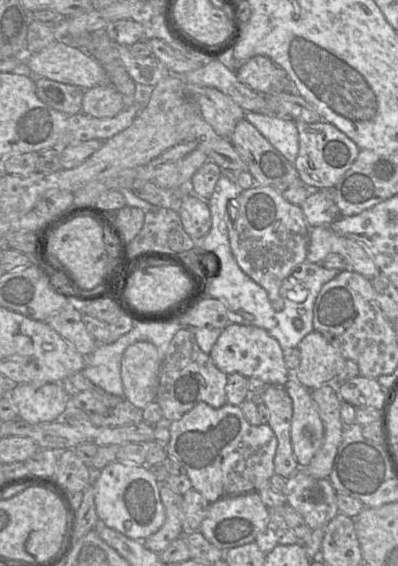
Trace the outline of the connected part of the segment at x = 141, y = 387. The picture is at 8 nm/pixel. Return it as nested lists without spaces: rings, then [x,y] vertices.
[[[151,342],[130,345],[121,362],[124,399],[141,410],[155,401],[161,363],[161,355]]]

